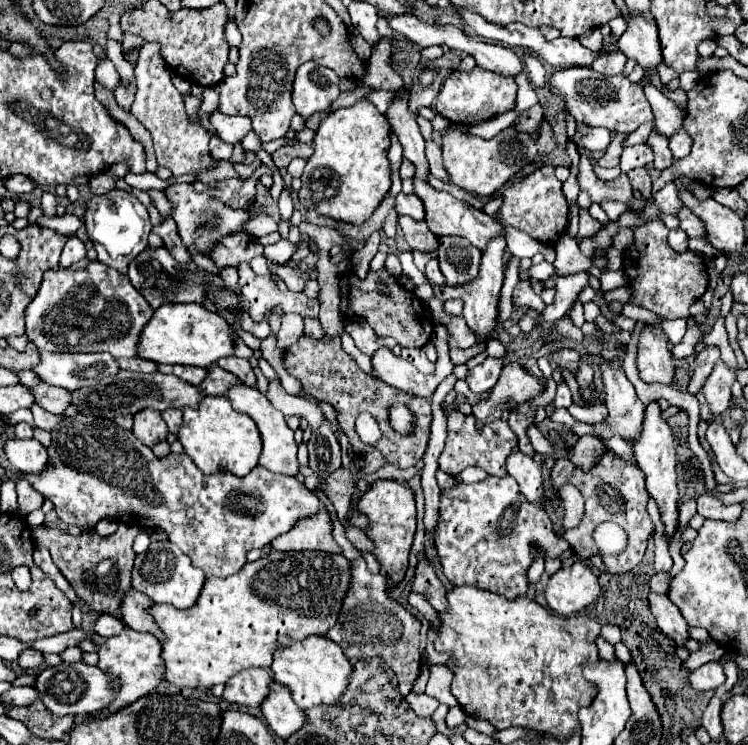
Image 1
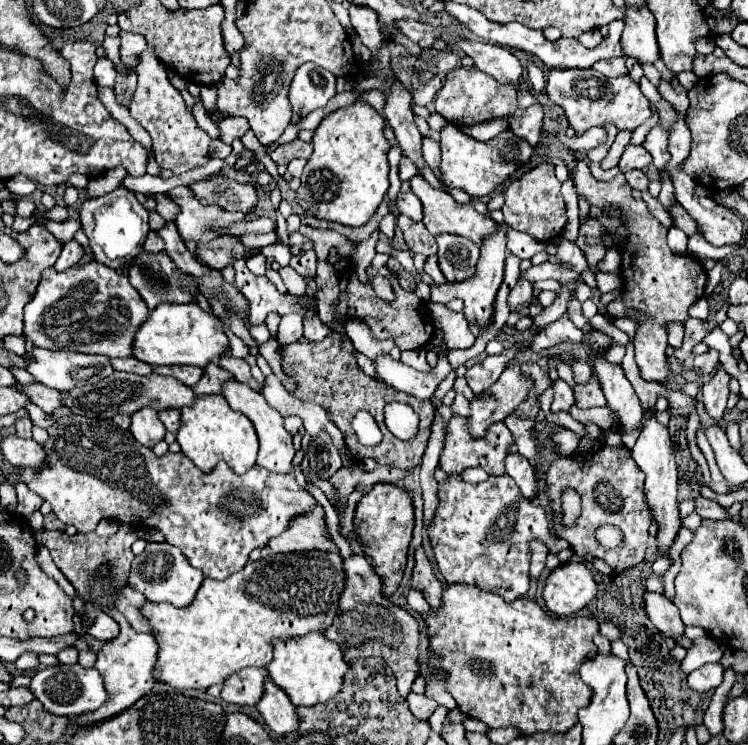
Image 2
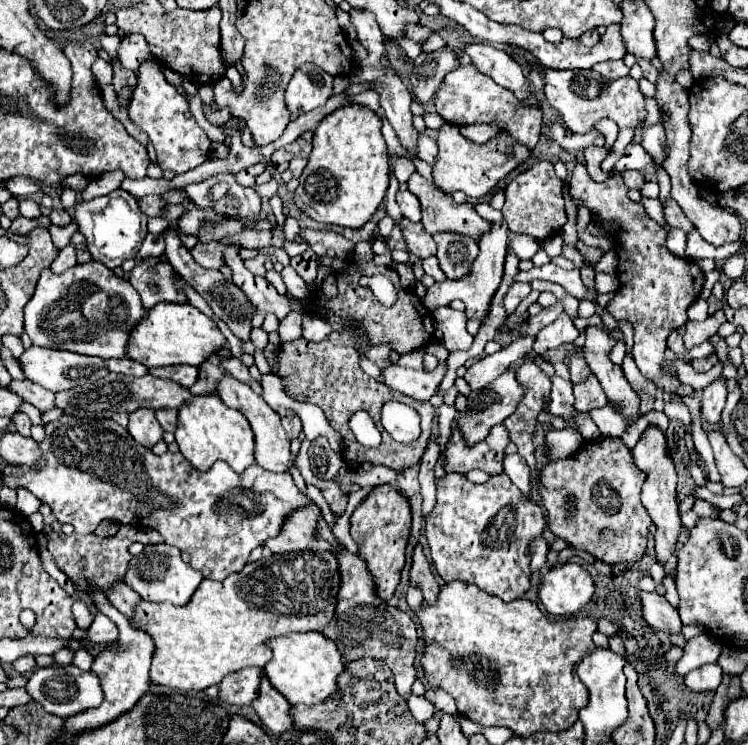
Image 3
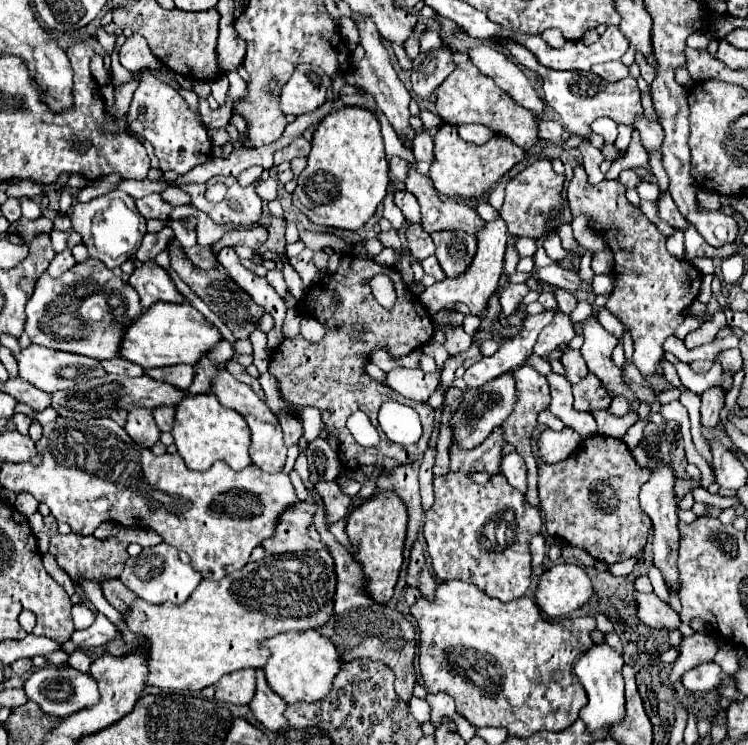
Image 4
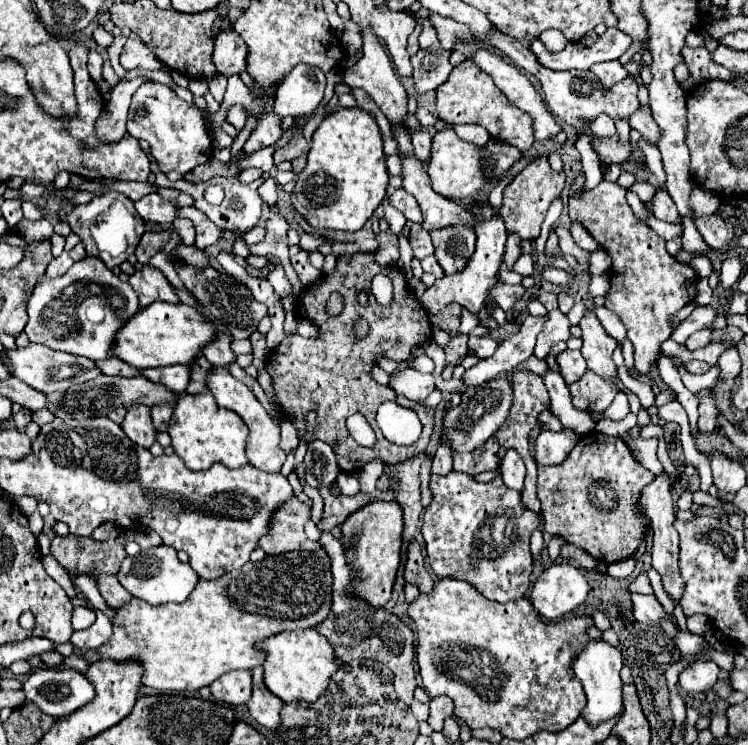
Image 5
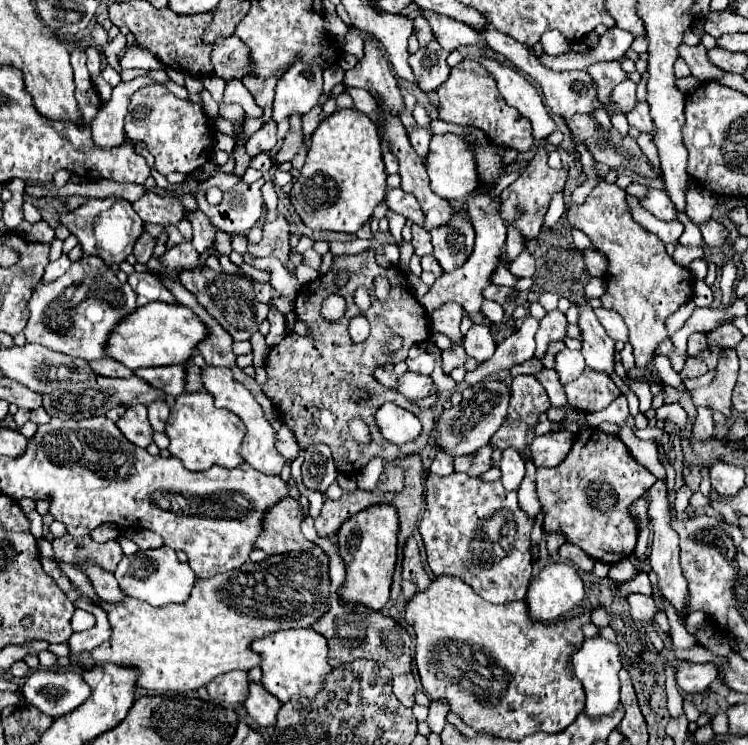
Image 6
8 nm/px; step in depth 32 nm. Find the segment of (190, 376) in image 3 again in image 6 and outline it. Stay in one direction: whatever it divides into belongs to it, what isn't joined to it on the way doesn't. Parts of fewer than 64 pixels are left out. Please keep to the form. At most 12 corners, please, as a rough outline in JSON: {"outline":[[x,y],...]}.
{"outline":[[184,366],[134,370],[166,396],[184,394]]}

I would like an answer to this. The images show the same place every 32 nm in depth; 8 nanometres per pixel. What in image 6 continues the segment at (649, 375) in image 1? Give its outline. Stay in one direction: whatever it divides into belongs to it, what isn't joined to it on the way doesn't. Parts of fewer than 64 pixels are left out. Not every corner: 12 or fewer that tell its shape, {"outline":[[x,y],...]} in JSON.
{"outline":[[600,180],[568,222],[608,258],[602,308],[622,316],[636,366],[668,336],[694,276]]}

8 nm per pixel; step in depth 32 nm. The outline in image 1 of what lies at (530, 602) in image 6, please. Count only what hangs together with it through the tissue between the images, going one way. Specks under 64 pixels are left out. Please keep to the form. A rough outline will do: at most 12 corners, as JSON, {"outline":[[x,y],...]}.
{"outline":[[586,562],[550,576],[548,608],[570,616],[600,594]]}

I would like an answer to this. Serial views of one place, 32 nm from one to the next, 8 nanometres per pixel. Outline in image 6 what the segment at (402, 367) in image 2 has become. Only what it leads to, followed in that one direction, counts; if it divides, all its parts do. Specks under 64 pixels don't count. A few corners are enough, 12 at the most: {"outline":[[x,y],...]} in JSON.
{"outline":[[404,372],[398,392],[406,398],[430,396],[430,376]]}

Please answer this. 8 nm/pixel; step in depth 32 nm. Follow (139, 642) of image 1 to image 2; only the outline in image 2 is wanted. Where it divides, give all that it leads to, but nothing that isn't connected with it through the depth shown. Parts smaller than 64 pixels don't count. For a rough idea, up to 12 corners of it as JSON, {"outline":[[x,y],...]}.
{"outline":[[116,608],[120,636],[106,642],[94,668],[110,698],[70,720],[98,724],[148,694],[156,640],[136,632]]}

